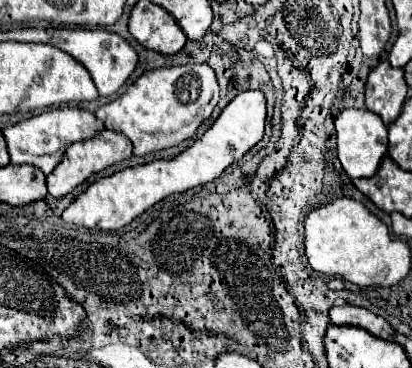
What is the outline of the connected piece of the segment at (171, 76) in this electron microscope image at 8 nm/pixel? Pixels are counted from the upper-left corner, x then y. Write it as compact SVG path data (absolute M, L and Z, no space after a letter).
M206 63L162 67L140 75L118 99L98 107L96 117L104 123L106 129L124 133L134 145L134 155L146 155L178 145L192 137L202 121L212 115L218 103L218 91L216 75Z

